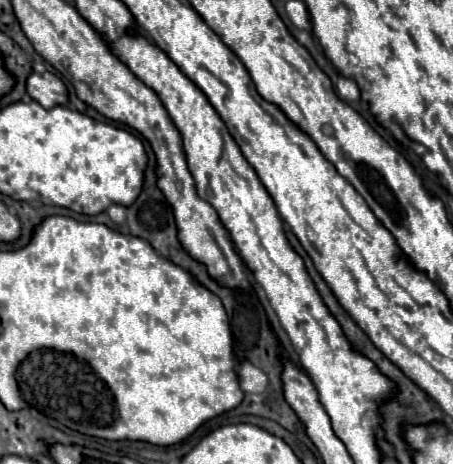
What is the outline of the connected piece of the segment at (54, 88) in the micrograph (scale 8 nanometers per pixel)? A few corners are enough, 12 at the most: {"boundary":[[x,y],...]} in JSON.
{"boundary":[[31,72],[27,94],[45,108],[67,102],[65,84],[51,72]]}

